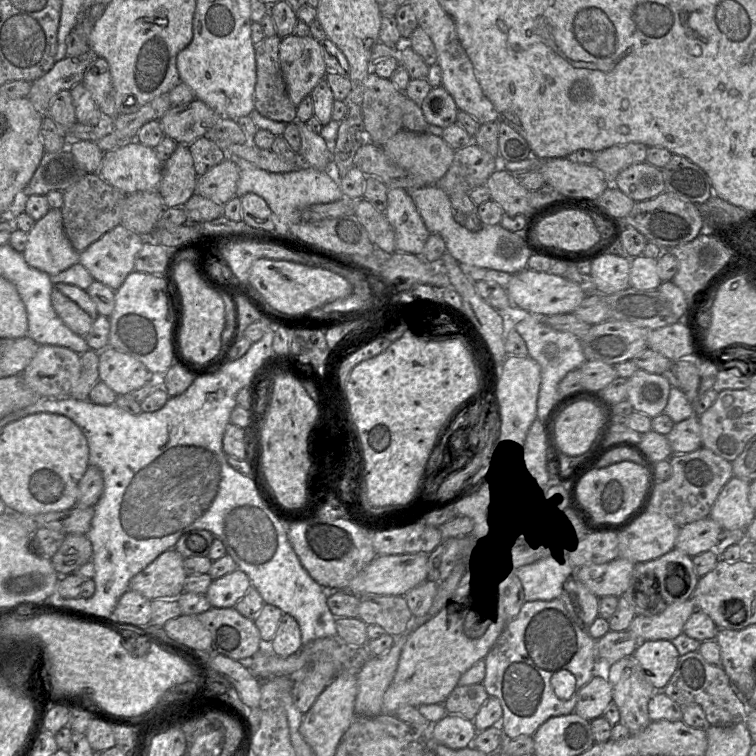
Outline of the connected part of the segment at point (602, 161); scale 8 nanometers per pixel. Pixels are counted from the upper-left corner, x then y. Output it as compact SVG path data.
M630 142L617 144L595 153L594 165L603 173L610 184L618 174L632 164L646 161L648 146Z

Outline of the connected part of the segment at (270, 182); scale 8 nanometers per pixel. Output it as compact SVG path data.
M233 159L239 168L236 197L242 197L247 193L254 193L262 197L274 214L276 230L281 229L289 233L292 225L301 222L301 214L305 208L314 204L335 202L344 197L338 179L331 171L302 166L287 173L271 173L258 168L247 160Z

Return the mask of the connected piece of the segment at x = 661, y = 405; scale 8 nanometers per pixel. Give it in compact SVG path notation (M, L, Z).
M637 369L628 379L627 400L634 411L651 418L663 413L668 402L671 384L663 374Z

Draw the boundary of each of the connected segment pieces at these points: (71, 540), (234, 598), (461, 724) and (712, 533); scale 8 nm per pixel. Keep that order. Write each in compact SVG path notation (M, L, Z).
M67 534L51 562L59 576L66 576L90 561L92 553L92 544L86 534Z
M239 569L212 581L205 596L212 607L232 608L250 588L249 577Z
M445 714L441 720L432 724L428 737L448 748L462 749L472 746L477 732L472 720Z
M710 517L680 527L675 548L694 557L713 550L723 529Z

